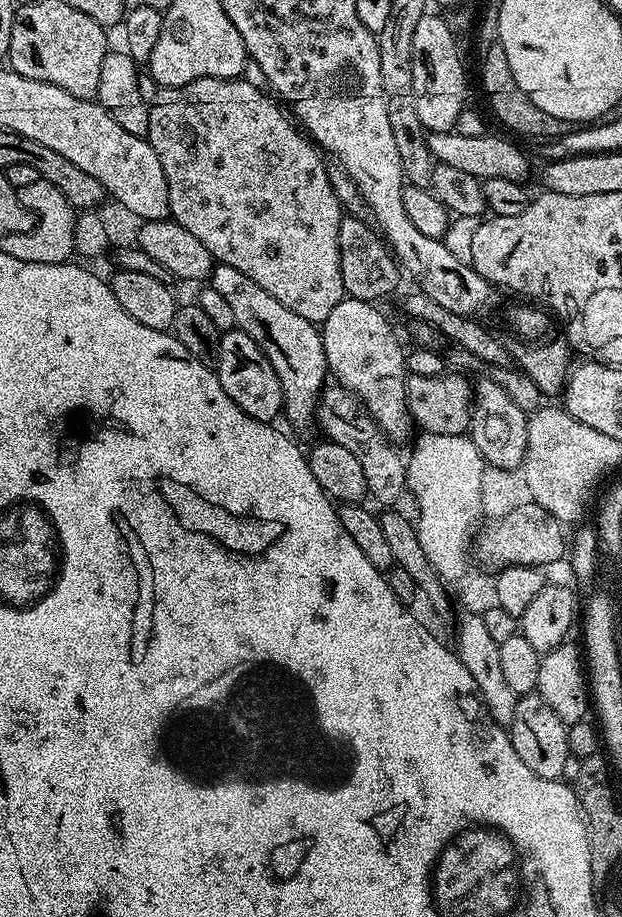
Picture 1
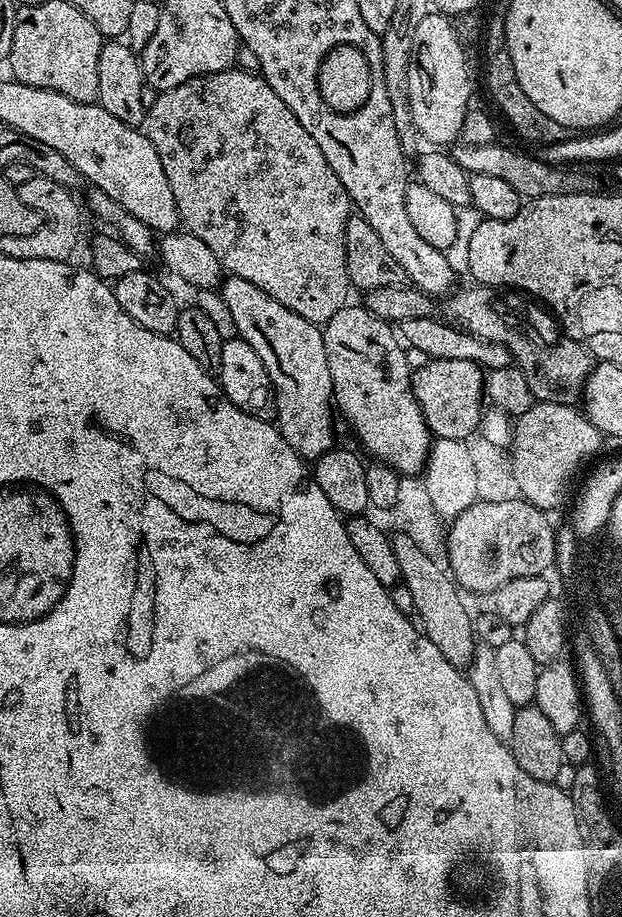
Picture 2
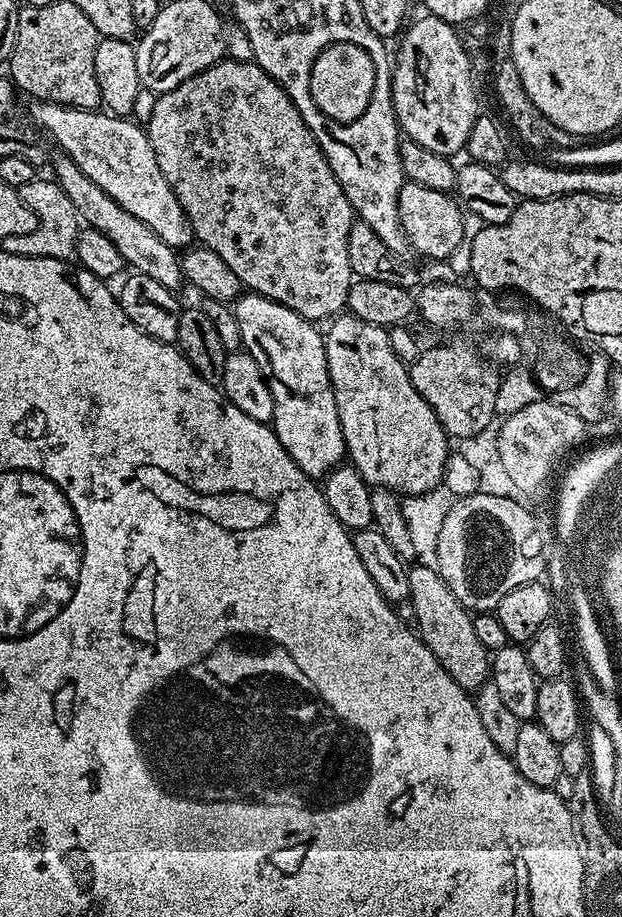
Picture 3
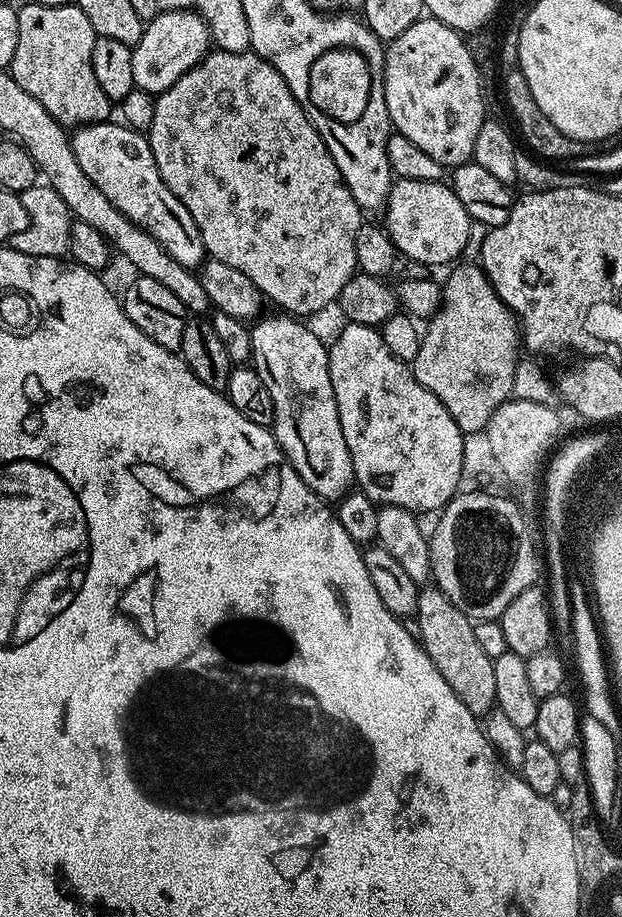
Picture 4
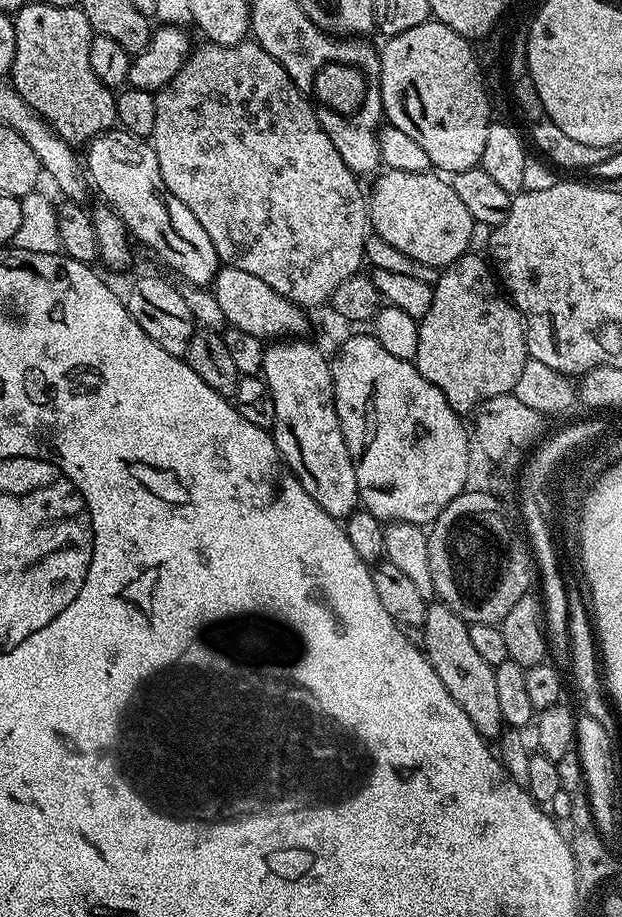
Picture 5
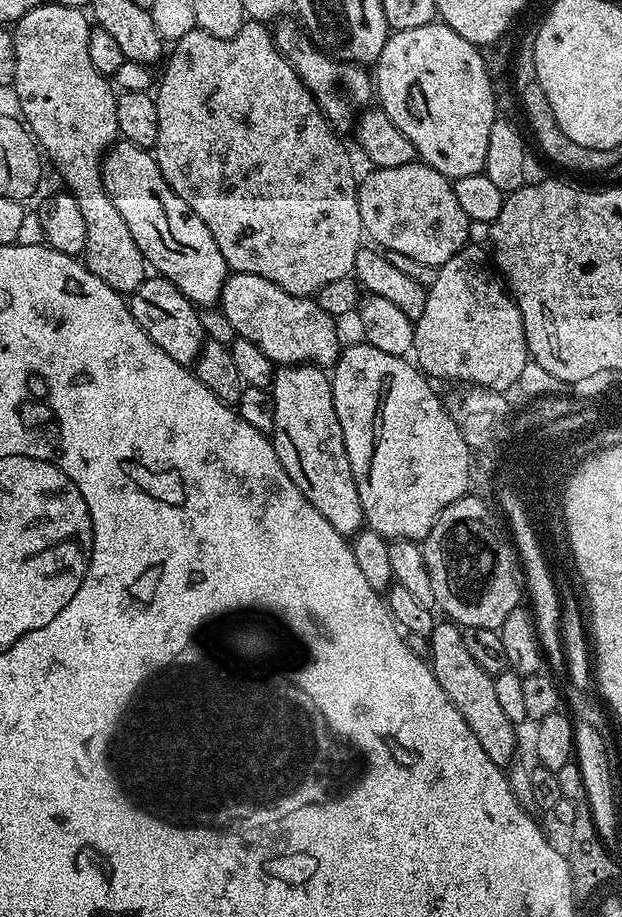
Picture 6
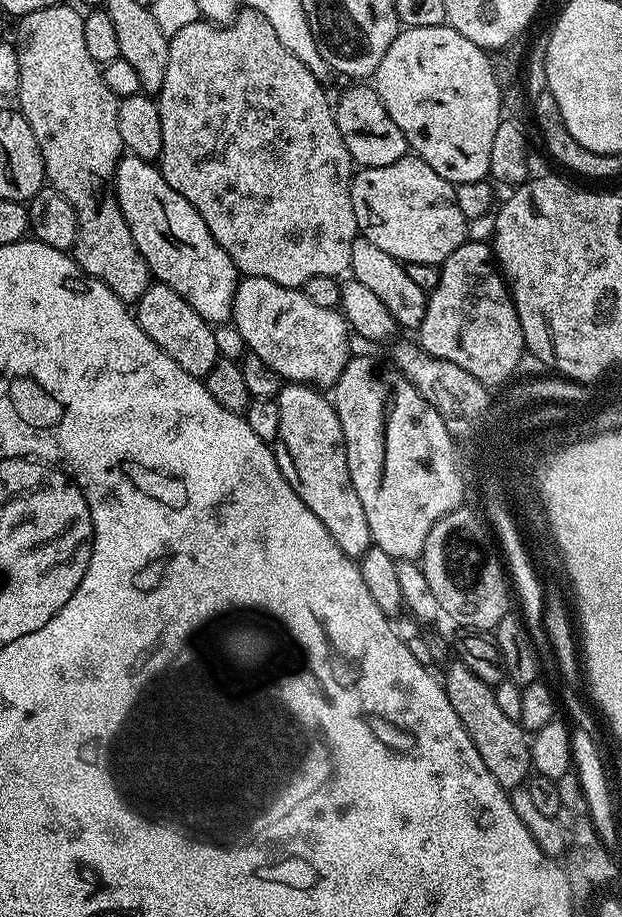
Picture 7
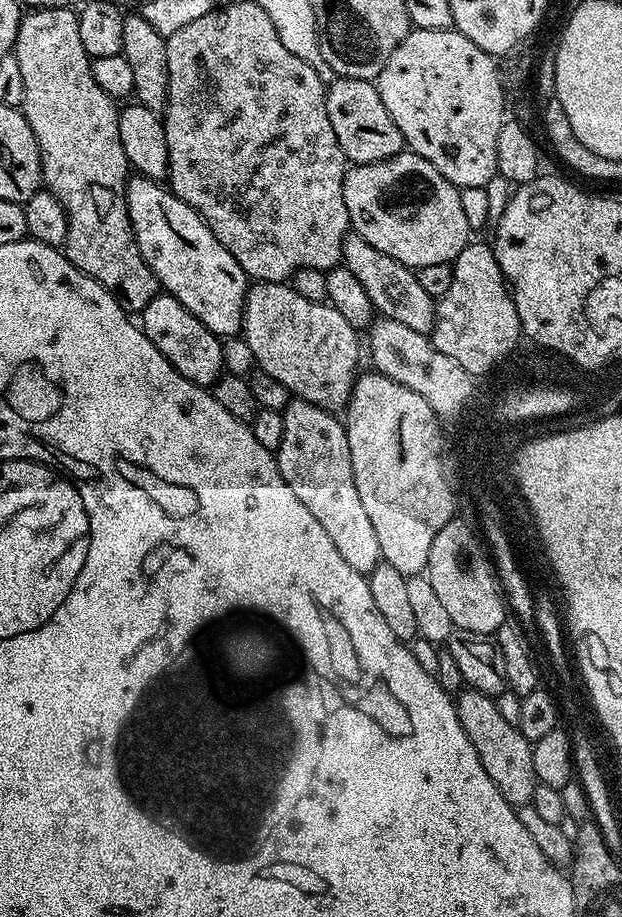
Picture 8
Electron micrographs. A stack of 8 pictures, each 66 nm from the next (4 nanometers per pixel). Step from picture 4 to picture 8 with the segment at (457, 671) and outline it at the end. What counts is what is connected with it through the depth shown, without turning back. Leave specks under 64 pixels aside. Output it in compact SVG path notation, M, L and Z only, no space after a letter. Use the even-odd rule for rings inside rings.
M465 687L455 697L454 703L458 722L462 722L462 730L466 730L466 738L470 738L474 754L478 754L478 762L482 762L482 770L486 770L486 774L490 774L490 782L498 786L498 794L513 806L531 805L538 783L534 774L533 741L527 740L515 724L502 718L495 699L485 692Z

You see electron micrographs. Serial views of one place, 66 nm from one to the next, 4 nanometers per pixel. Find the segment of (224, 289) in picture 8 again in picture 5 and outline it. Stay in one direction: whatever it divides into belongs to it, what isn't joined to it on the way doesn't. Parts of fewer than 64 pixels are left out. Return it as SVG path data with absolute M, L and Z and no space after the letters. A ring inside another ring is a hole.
M109 130L88 141L88 162L86 158L86 176L91 187L100 191L100 196L105 205L118 214L118 218L128 229L133 241L145 244L166 267L172 272L177 272L185 284L208 286L213 283L216 272L222 267L218 254L214 250L214 242L210 242L206 230L202 230L202 222L170 194L166 182L162 182L162 170L158 166L158 158L154 154L151 143L147 139L135 136L133 132L123 130Z

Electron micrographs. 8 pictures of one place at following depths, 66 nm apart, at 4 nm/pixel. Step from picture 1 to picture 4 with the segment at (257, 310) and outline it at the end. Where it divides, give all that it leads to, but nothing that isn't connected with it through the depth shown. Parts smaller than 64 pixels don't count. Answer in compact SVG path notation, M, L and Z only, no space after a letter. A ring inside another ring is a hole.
M276 314L257 319L251 325L252 358L251 367L266 382L266 390L270 390L270 398L274 398L274 435L284 457L294 466L294 470L325 502L337 499L353 483L352 459L346 446L346 438L342 434L342 422L338 418L338 402L334 398L334 386L330 382L330 366L328 365L328 348L310 329L307 323L288 314Z

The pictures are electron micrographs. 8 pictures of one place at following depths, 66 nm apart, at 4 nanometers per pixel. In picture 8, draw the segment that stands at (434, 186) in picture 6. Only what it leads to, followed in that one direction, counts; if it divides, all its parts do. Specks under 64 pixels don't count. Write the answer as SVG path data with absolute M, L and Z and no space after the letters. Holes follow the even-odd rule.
M405 150L397 156L391 156L389 160L349 167L344 174L342 194L351 231L366 238L366 242L370 242L374 250L390 254L390 258L413 270L451 264L456 255L470 243L470 229L462 210L460 189L445 176L438 174L438 170L434 170L434 166L430 166L430 162L426 162L426 158L422 158L417 152Z

